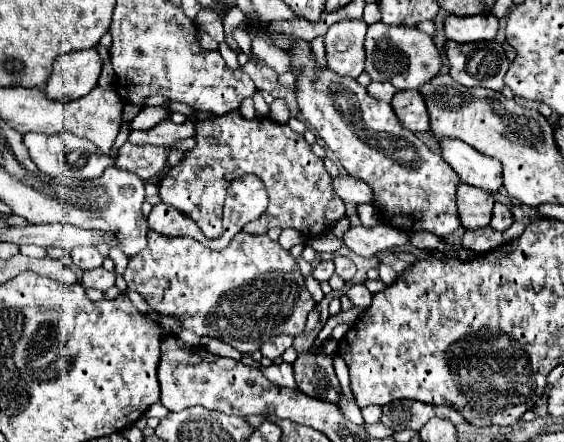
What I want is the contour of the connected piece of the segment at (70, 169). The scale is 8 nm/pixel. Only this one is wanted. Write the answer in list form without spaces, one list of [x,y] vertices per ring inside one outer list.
[[[29,133],[29,155],[31,161],[51,179],[97,179],[103,175],[107,165],[113,163],[111,157],[105,157],[93,143],[87,139],[75,139],[71,133],[57,133],[57,135],[43,135],[43,133]]]

